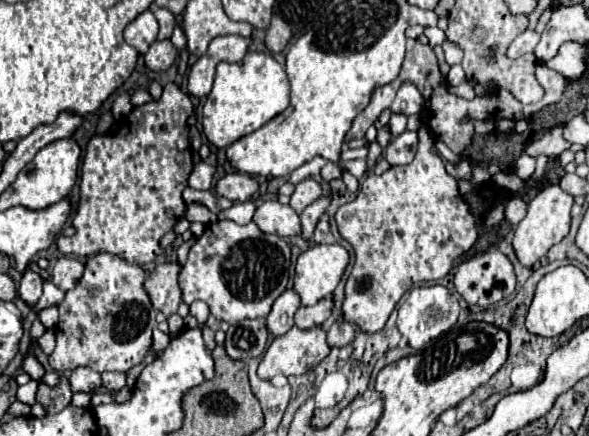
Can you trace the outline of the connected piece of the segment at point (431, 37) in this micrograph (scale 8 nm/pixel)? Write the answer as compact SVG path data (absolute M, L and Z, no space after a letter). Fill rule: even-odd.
M426 27L426 29L424 29L424 35L428 37L428 43L430 43L430 47L432 47L432 49L434 49L436 45L442 45L442 43L446 41L444 31L442 31L442 29L438 29L438 27Z

